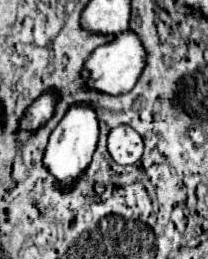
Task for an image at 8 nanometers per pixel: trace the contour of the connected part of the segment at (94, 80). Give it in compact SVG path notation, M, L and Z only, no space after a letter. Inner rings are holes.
M125 30L123 34L115 36L113 42L99 46L87 58L87 62L85 62L85 70L87 70L85 88L93 88L93 90L99 90L99 92L111 94L111 96L125 94L137 84L137 80L139 80L139 76L143 72L143 66L145 66L143 44L139 42L139 38L135 38L135 34L131 30Z

